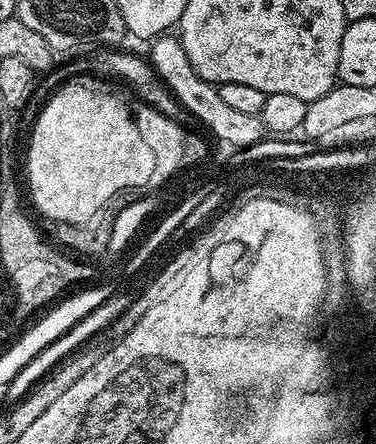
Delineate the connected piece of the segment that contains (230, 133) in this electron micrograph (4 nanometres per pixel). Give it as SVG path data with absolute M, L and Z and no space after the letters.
M164 34L150 41L149 59L153 70L159 75L159 81L175 96L175 101L187 111L188 117L200 120L215 135L218 143L229 143L236 150L254 149L265 139L265 129L259 115L244 114L221 99L218 87L210 84L205 78L193 70L189 62L189 54L185 54L185 46L178 35Z

